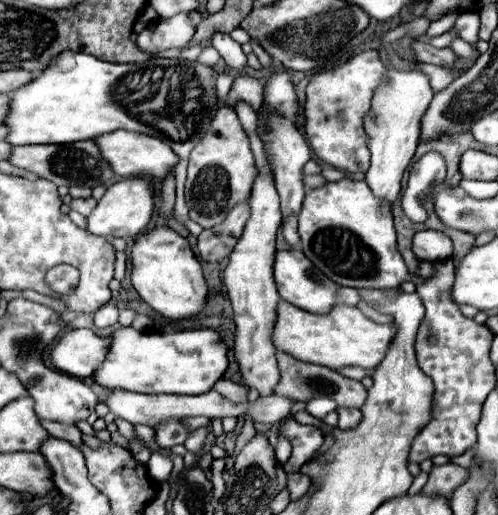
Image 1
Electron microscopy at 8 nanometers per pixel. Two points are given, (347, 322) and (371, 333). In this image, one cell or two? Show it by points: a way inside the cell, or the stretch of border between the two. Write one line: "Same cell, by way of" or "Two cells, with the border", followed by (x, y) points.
Same cell, by way of (358, 336)

